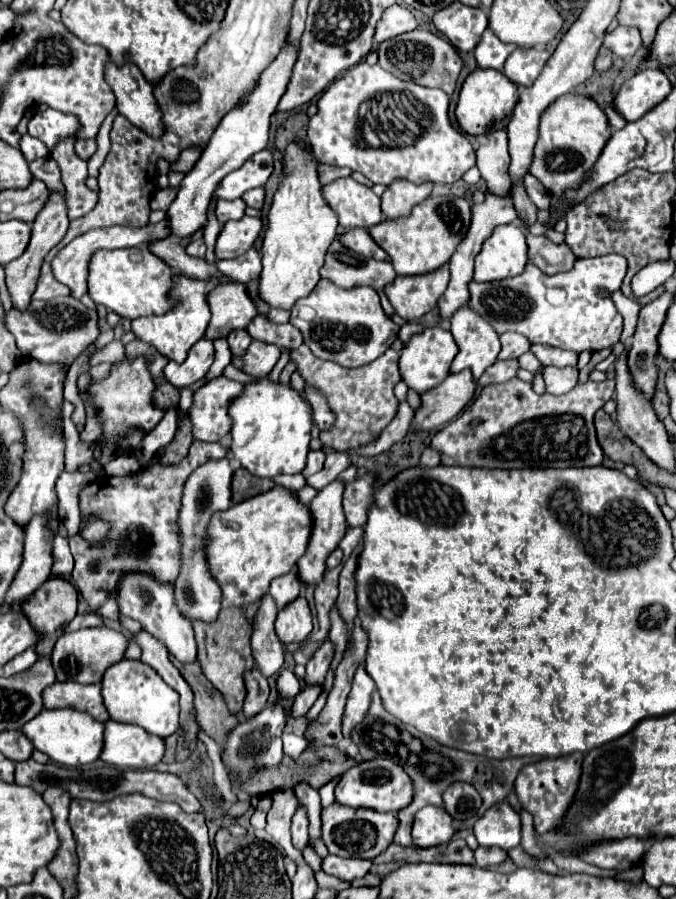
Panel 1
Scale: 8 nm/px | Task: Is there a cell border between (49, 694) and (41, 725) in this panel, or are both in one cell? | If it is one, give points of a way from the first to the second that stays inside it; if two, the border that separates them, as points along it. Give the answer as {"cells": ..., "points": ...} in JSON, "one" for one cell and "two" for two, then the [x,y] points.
{"cells":"two","points":[[43,709],[58,709],[61,707],[75,708],[77,711],[87,712],[90,716],[92,716],[93,719],[98,720],[98,722],[104,723]]}

